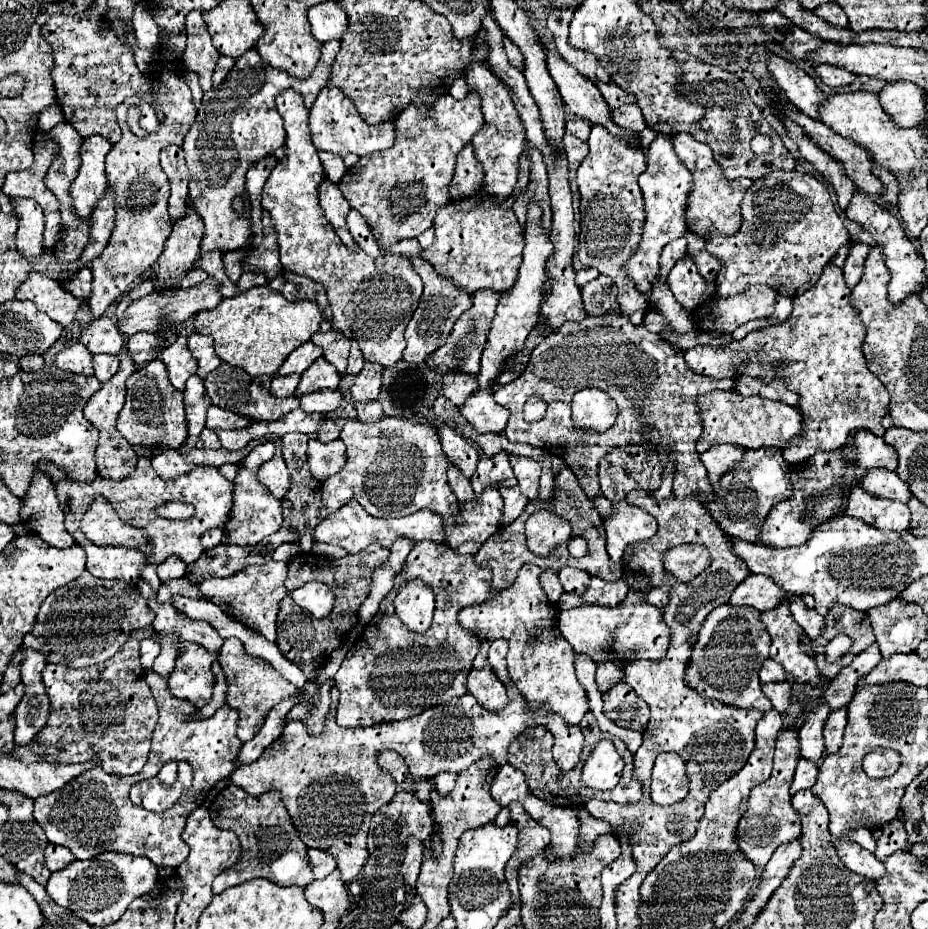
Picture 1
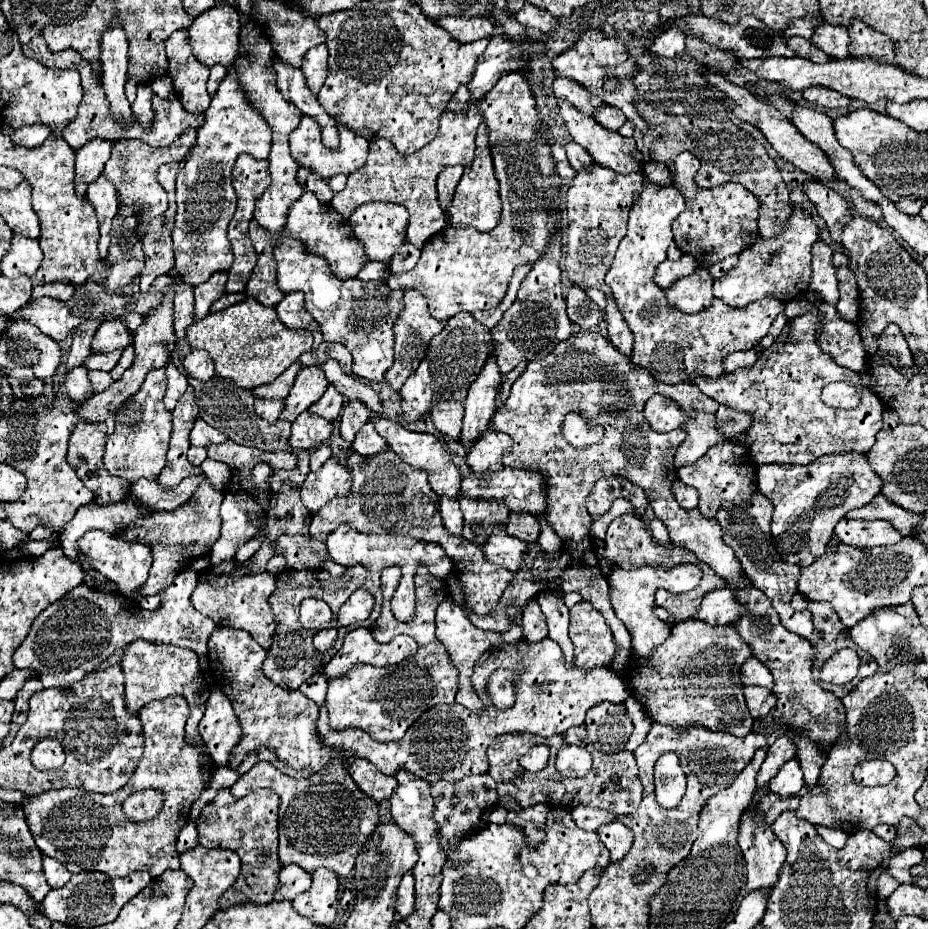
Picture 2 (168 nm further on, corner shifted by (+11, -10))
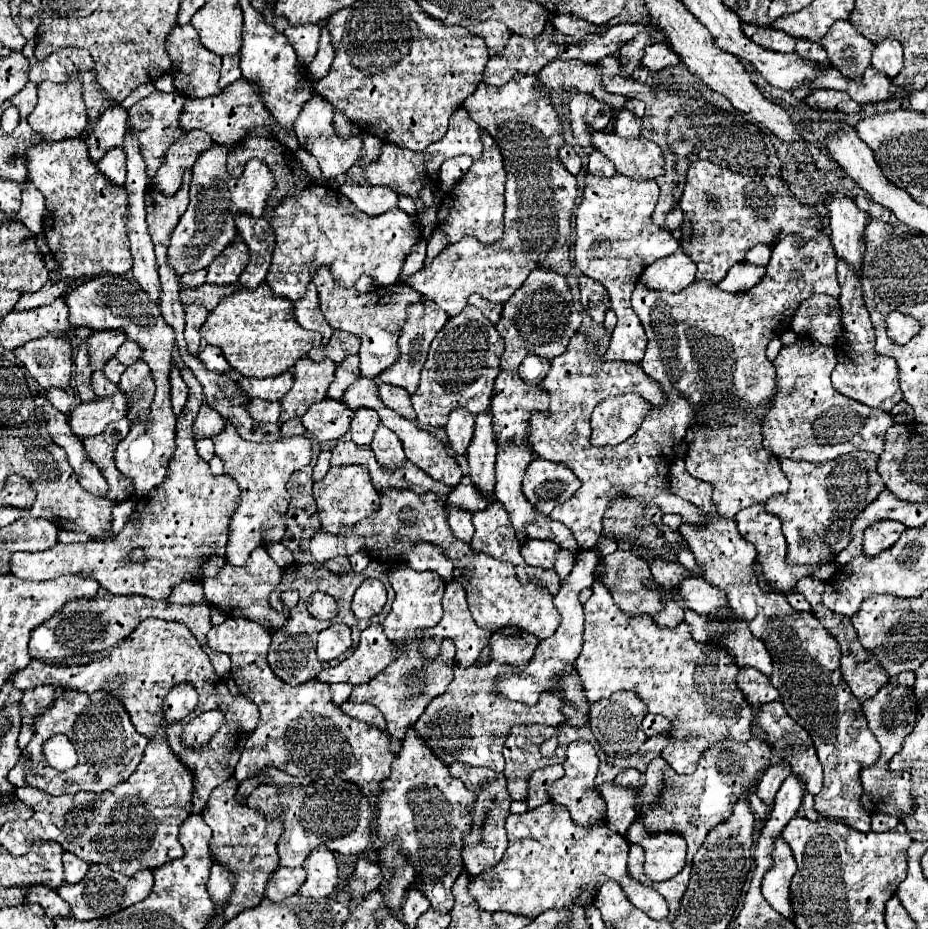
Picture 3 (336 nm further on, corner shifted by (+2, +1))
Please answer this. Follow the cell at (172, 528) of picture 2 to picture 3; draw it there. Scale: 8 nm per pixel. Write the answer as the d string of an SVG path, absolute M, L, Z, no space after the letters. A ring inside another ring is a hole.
M174 347L172 357L190 391L188 401L178 417L176 451L168 461L166 479L152 491L152 495L138 499L138 513L132 513L126 527L112 541L86 541L68 545L56 543L52 549L40 553L14 553L10 563L16 577L46 581L62 573L90 575L110 593L136 593L150 599L166 599L180 581L202 583L206 577L216 577L218 569L226 565L230 519L240 503L240 489L228 475L214 477L210 465L198 457L194 449L196 439L192 425L200 405L204 403L202 385L180 359L178 347ZM134 541L142 541L146 545L134 545ZM132 549L144 549L144 563L128 561L128 553Z

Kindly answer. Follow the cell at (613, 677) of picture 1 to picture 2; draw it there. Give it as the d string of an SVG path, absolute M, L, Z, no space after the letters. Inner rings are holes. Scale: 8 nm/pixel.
M545 638L545 640L541 640L541 642L527 642L527 640L521 640L519 644L515 644L515 646L505 646L505 648L491 648L491 650L487 650L481 658L479 658L479 662L475 664L475 672L473 672L473 682L477 682L477 692L479 692L479 696L481 696L481 700L483 700L483 704L485 704L485 712L483 712L483 716L477 716L477 714L473 714L473 712L469 712L467 708L463 708L461 704L437 704L437 706L433 706L431 710L427 710L427 714L423 714L419 720L417 720L417 724L413 724L413 726L409 726L409 730L405 732L405 736L401 738L401 740L391 740L391 742L377 742L377 740L371 740L365 732L361 732L359 728L347 728L347 730L343 730L343 732L333 732L331 728L329 728L329 724L327 724L327 710L325 710L325 706L321 708L321 712L319 712L319 734L321 734L321 740L331 748L331 760L327 762L327 766L321 770L321 772L315 772L315 774L311 774L309 778L303 778L303 780L297 780L297 778L291 778L291 776L285 776L285 774L281 774L277 768L275 768L275 764L273 762L257 762L247 774L243 774L241 776L241 780L237 780L237 784L233 784L233 788L231 788L231 792L233 792L233 796L237 796L237 798L243 798L243 796L247 796L249 792L253 792L253 790L257 790L257 788L269 788L269 790L273 790L273 792L277 792L279 794L279 798L281 798L281 806L279 806L279 860L283 862L283 864L299 864L301 868L305 868L307 872L313 872L313 870L317 870L317 868L329 868L329 870L333 870L333 872L337 872L339 876L349 876L351 874L351 870L353 870L353 866L355 866L355 856L357 856L357 852L361 850L361 846L365 844L365 840L367 840L367 836L375 830L375 826L379 824L379 804L373 804L373 800L369 800L361 790L357 790L357 784L353 782L353 778L349 776L349 764L355 760L355 758L367 758L367 760L371 760L383 774L395 774L397 770L409 770L411 774L415 774L415 776L419 776L419 778L425 778L427 782L439 782L439 780L447 780L447 782L457 782L457 780L461 780L463 776L471 776L471 774L487 774L487 770L489 770L489 764L487 764L487 754L485 754L485 750L487 750L487 746L493 742L493 738L497 738L497 736L501 736L501 734L507 734L507 732L529 732L529 734L533 734L533 736L541 736L541 738L551 738L551 736L555 736L555 734L563 734L563 732L567 732L571 726L579 726L579 724L583 724L583 720L585 720L585 712L589 710L589 708L593 708L593 706L597 706L597 704L601 704L601 702L605 702L605 700L609 700L609 702L625 702L629 696L631 696L631 692L629 692L629 688L627 688L627 684L625 684L625 680L621 678L621 676L617 676L615 672L611 672L609 668L605 668L605 666L601 666L601 668L591 668L591 672L581 672L581 668L565 668L565 664L563 664L563 652L561 652L561 648L559 648L559 644L557 642L553 642L551 638ZM499 668L505 668L505 670L511 670L511 672L519 672L519 676L517 676L517 680L515 680L515 704L513 704L513 708L507 708L507 710L499 710L499 708L493 708L493 702L489 700L489 694L487 694L487 700L485 700L485 682L489 680L489 676L495 672L495 670L499 670ZM411 760L415 760L415 766L407 766Z

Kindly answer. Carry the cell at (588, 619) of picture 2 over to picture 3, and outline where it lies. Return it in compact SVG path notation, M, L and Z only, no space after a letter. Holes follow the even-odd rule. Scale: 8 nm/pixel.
M600 579L592 585L592 597L584 603L584 639L582 639L582 653L576 659L576 671L580 675L586 699L590 703L610 697L616 691L634 691L648 703L650 713L660 713L674 723L672 737L676 743L670 743L662 757L664 761L680 775L694 773L698 759L710 745L732 739L732 741L748 741L750 739L750 723L752 723L752 709L744 695L736 687L736 673L738 665L728 657L728 653L716 645L702 645L690 637L690 629L686 623L680 623L674 629L658 629L648 615L642 617L626 617L612 601L612 595L602 585Z

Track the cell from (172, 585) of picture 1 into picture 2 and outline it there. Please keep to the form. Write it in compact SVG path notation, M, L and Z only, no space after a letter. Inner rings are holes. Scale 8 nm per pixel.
M183 570L173 584L163 590L161 604L157 610L143 610L139 604L117 592L101 592L79 584L69 590L61 600L49 604L31 624L31 630L25 642L15 650L13 662L15 668L29 668L39 674L39 680L45 688L65 688L73 682L83 680L91 674L101 662L105 662L117 648L125 648L137 638L175 644L189 648L199 656L207 654L207 640L215 630L213 620L197 612L189 596L197 586L197 572Z

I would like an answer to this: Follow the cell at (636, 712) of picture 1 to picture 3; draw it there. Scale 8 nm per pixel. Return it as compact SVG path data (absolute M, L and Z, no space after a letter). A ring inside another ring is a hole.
M618 691L608 699L590 705L590 729L596 741L602 745L604 753L614 753L614 757L626 757L638 753L640 745L648 739L642 729L642 719L648 715L646 703L634 691Z

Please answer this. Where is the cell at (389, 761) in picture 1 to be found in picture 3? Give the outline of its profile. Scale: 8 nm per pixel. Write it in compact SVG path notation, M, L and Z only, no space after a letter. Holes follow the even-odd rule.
M230 617L208 633L210 649L230 655L230 675L240 693L260 709L260 725L246 741L234 769L236 783L240 785L262 773L266 767L276 767L288 775L310 777L312 781L320 777L340 777L356 783L366 797L376 797L380 793L380 781L390 777L390 765L396 757L388 747L390 737L364 721L346 717L346 713L332 703L328 685L322 685L316 679L298 687L280 681L266 661L270 641L272 637L268 629L242 617Z

